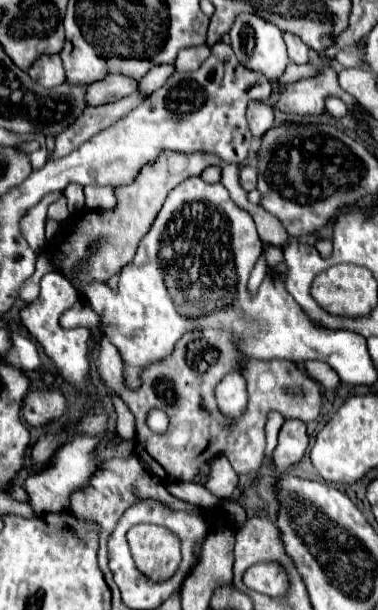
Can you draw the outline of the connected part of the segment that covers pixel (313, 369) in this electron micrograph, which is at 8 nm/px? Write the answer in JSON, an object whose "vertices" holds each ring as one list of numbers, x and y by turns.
{"vertices":[[307,362,305,368,311,374,311,378,315,378,325,388,325,397,329,401,332,401,337,386,341,384,341,380,333,372,333,368,329,368,329,364,325,364,325,362]]}

